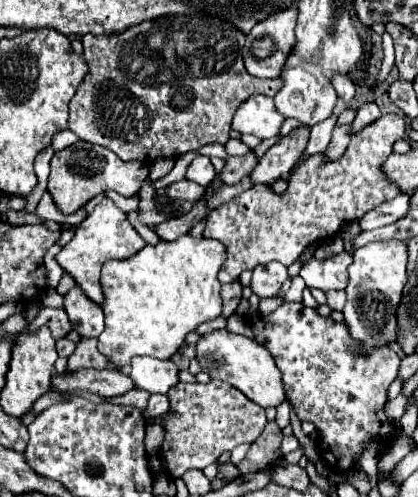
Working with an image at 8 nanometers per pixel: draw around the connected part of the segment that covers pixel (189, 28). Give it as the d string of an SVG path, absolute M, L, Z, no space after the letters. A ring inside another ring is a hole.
M165 16L131 26L123 34L85 34L81 42L89 72L69 102L69 130L77 134L79 140L109 148L121 160L155 162L161 156L179 158L181 154L199 150L211 142L225 144L237 106L253 94L273 96L281 88L281 78L261 80L247 74L241 58L245 34L219 20Z

